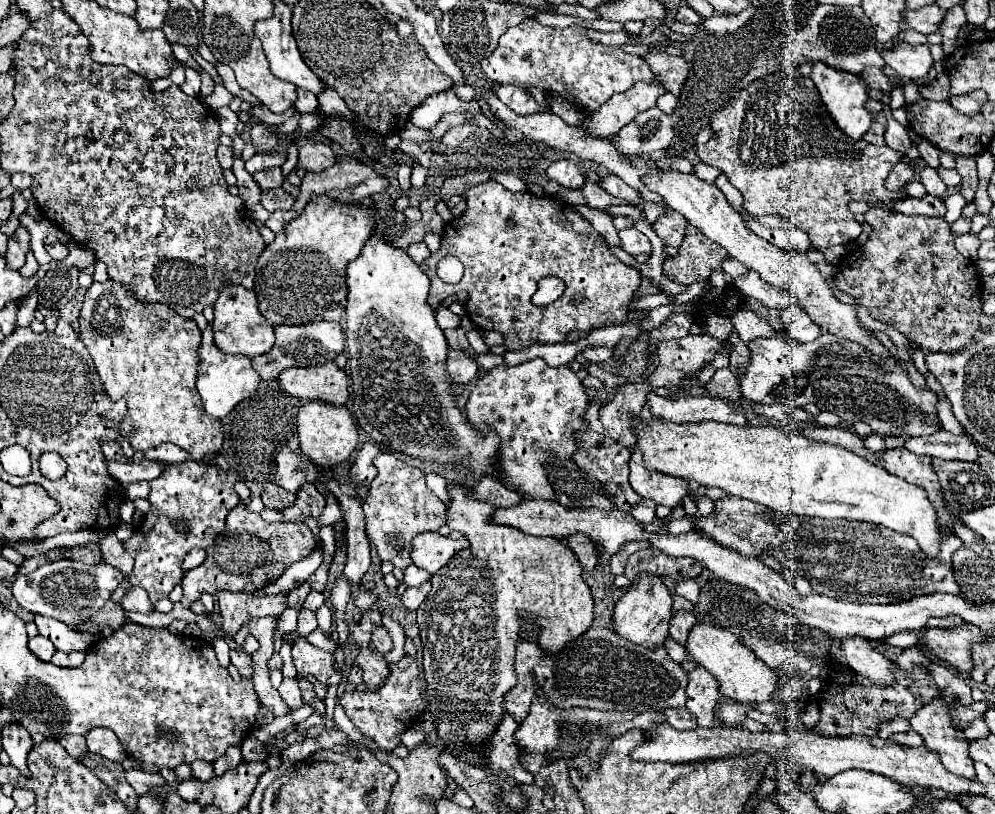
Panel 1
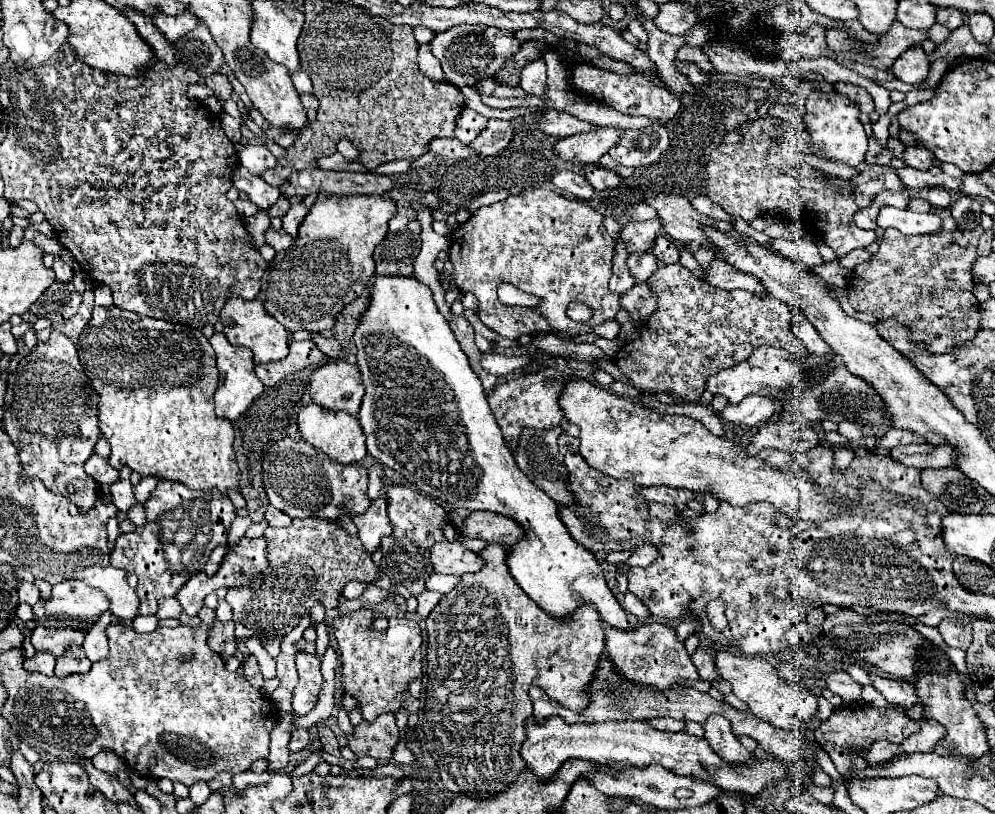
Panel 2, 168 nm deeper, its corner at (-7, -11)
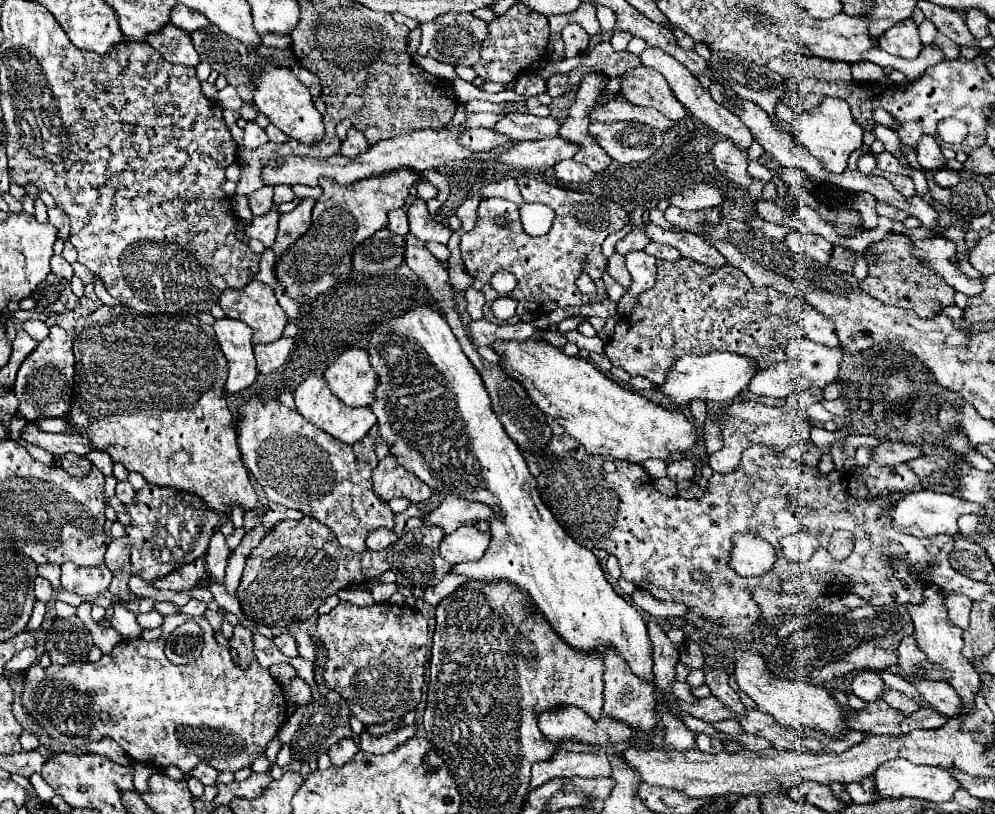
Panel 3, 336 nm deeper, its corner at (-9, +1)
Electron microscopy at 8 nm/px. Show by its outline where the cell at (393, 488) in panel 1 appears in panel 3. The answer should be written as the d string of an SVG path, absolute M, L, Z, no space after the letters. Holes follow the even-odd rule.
M419 526L405 532L391 546L391 564L413 586L427 588L441 582L451 566L439 556L439 542L443 538L439 526Z

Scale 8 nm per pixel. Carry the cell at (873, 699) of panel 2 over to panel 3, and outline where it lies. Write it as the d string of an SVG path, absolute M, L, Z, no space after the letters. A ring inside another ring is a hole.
M887 686L887 690L883 690L883 700L887 704L891 704L893 708L897 708L899 712L903 712L903 714L911 714L911 712L915 712L919 708L917 702L911 700L907 694L903 694L899 690L893 690L889 686Z

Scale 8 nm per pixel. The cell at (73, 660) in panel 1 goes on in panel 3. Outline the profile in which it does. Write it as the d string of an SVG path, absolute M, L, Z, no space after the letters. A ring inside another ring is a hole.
M53 600L47 604L47 614L41 624L45 632L45 650L49 652L51 662L65 666L87 660L93 648L91 632L77 616L57 618L51 610L55 610Z

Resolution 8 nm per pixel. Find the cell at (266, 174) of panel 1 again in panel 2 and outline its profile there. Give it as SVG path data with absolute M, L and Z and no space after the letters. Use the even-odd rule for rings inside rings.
M241 166L233 172L233 184L235 184L237 190L245 192L245 194L249 196L249 200L251 200L259 210L265 210L265 212L267 212L267 210L277 202L277 198L281 196L281 194L279 194L279 188L269 186L263 178L251 174L247 168L241 168Z

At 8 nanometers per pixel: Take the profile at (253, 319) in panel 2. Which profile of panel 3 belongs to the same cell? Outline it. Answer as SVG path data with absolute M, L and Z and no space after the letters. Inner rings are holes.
M253 280L243 290L237 290L237 288L225 290L221 294L219 304L221 304L227 318L241 320L241 322L245 322L245 324L249 324L253 328L253 344L271 344L271 342L279 340L281 334L283 334L283 328L287 324L287 314L279 306L273 288L259 282L259 280Z

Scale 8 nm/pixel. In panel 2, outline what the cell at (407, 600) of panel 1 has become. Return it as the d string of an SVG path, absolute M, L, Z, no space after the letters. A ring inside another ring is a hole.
M425 590L423 594L419 594L419 596L417 596L417 600L419 600L417 614L419 614L421 618L427 618L427 616L429 616L429 612L431 612L431 610L437 606L437 602L441 600L441 594L439 594L439 592Z

